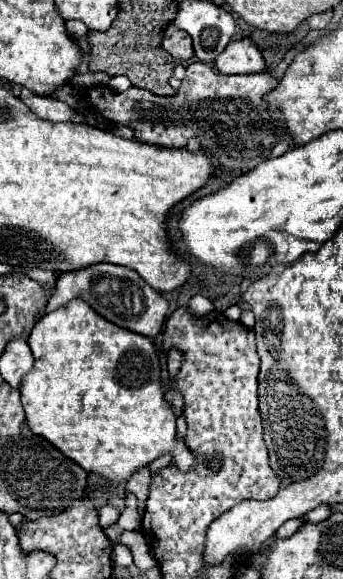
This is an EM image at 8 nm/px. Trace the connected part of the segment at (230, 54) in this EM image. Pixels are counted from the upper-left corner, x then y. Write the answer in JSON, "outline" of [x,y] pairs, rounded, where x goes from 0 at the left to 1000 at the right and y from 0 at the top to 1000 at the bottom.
{"outline":[[[732,67],[673,71],[633,98],[627,116],[650,130],[726,130],[773,123],[773,102]]]}

